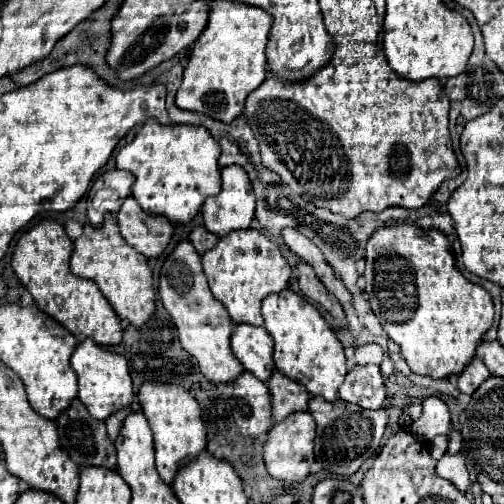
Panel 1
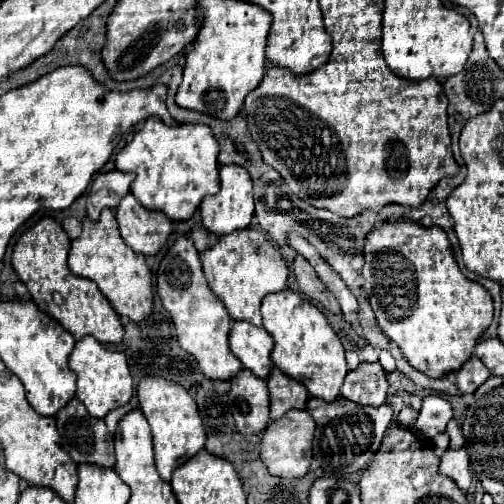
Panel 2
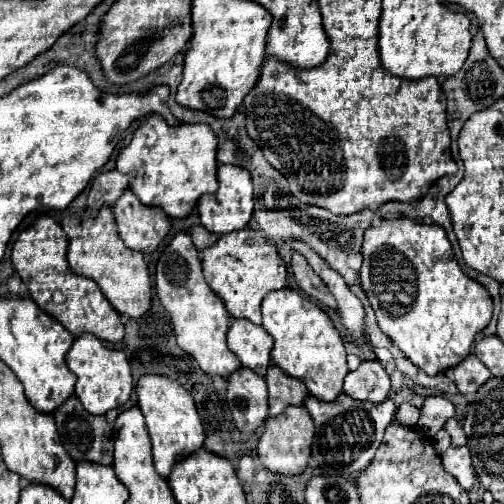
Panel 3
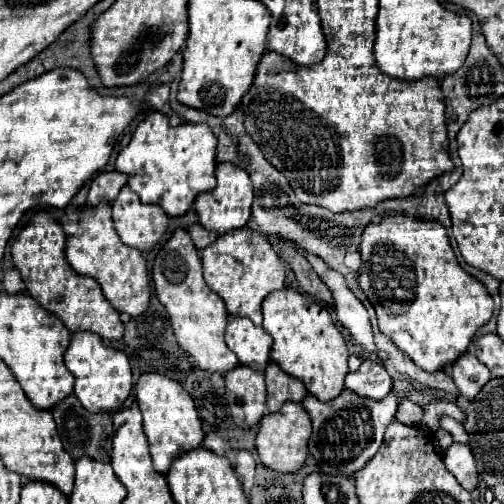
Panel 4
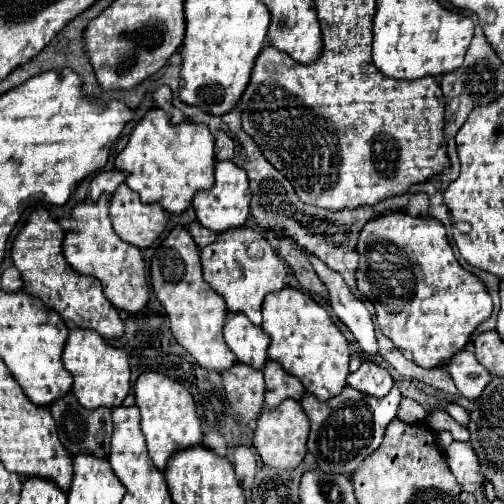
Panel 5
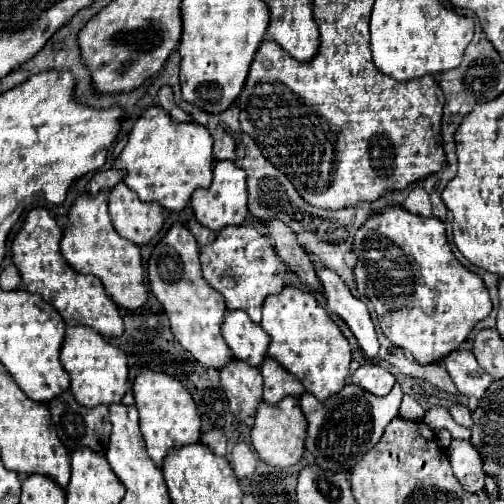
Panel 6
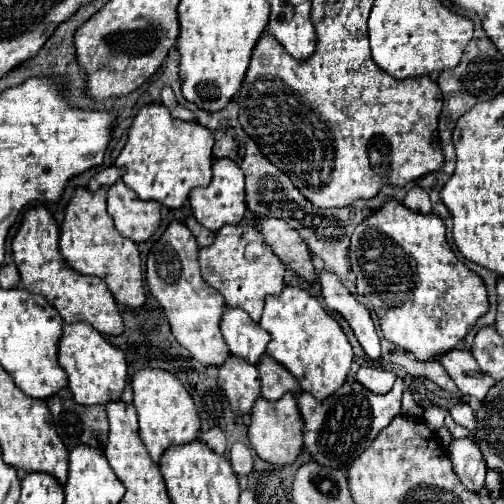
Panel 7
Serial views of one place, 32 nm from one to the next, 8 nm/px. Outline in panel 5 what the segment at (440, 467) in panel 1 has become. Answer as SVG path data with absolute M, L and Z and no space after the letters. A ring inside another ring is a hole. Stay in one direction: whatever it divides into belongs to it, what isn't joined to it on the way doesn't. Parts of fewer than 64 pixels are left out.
M452 442L446 450L446 464L466 492L476 492L482 488L482 474L476 454L468 442Z

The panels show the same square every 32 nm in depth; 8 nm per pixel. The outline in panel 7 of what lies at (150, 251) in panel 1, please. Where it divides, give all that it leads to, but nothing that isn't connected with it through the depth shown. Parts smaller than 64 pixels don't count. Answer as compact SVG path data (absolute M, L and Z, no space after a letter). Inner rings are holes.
M122 180L108 188L108 214L116 230L132 242L146 242L160 228L160 208L154 200L140 200Z

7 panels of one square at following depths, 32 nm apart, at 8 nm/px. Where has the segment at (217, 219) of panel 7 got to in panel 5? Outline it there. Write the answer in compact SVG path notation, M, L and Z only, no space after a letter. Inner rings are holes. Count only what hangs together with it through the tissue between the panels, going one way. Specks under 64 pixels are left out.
M218 162L216 164L216 184L214 184L214 188L196 192L192 206L196 210L198 222L204 228L220 234L220 232L226 232L228 228L244 226L246 218L250 216L250 200L252 200L252 192L250 192L246 172L232 162Z

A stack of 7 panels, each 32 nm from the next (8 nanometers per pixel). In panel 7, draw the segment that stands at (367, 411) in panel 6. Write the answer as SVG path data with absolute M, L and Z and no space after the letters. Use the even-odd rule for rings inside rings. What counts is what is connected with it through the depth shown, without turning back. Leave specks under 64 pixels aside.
M348 380L338 392L328 396L328 400L316 400L312 394L302 392L298 396L298 408L304 418L304 446L312 458L326 468L346 468L360 452L368 450L372 440L380 434L386 424L400 414L400 400L404 392L404 382L396 380L388 394L368 392L362 384Z

